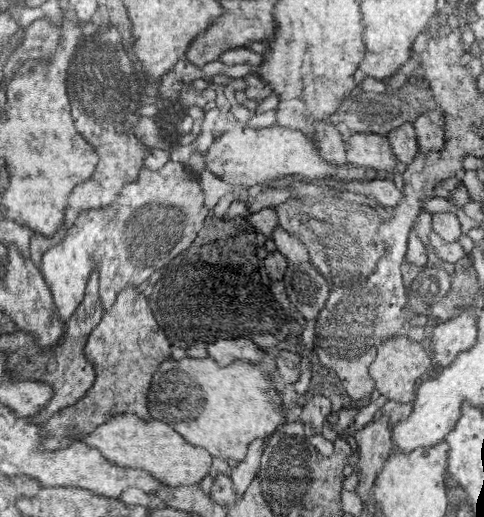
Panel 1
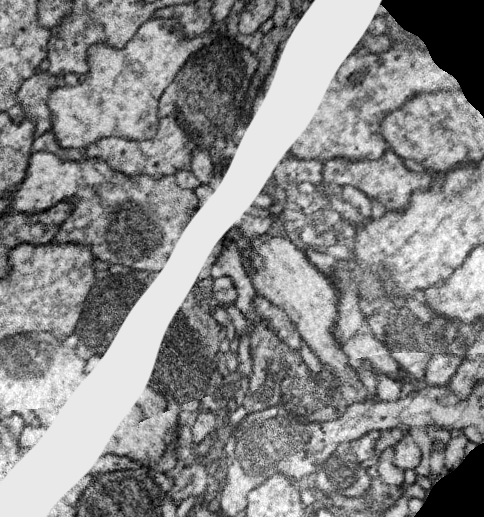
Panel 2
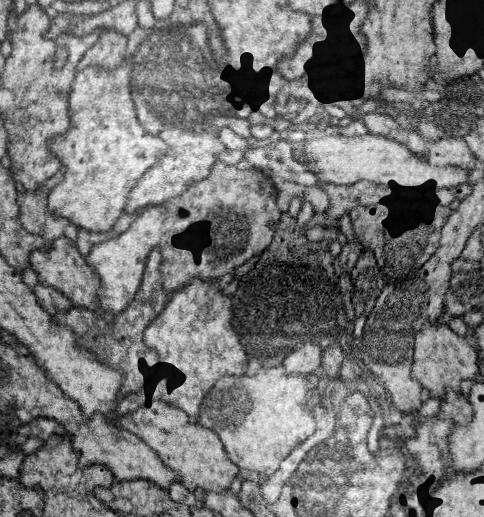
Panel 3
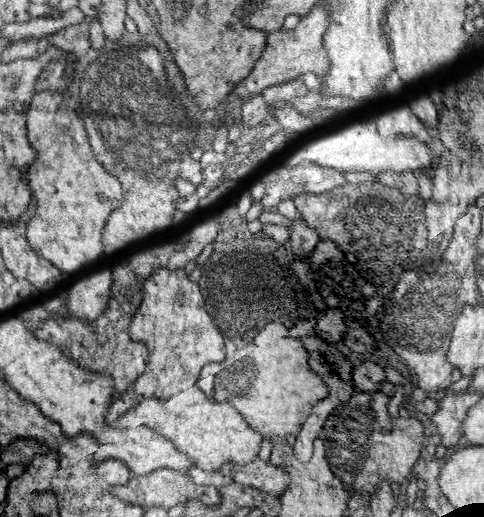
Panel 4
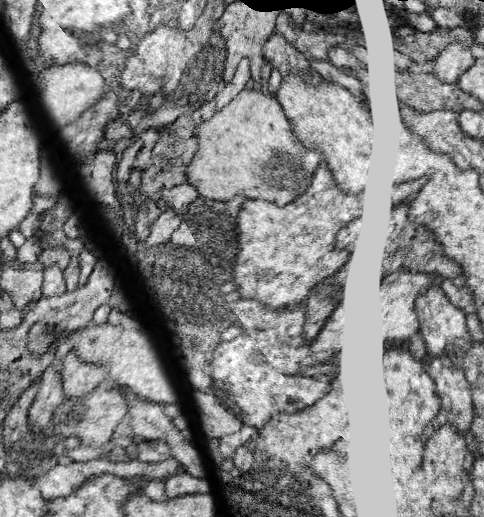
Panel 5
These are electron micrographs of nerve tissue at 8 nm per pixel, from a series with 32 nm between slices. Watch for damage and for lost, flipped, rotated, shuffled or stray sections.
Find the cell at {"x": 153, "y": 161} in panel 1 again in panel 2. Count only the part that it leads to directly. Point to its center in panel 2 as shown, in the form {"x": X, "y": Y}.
{"x": 186, "y": 180}

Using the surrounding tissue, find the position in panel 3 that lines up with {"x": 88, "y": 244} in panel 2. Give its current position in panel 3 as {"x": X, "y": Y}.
{"x": 194, "y": 280}

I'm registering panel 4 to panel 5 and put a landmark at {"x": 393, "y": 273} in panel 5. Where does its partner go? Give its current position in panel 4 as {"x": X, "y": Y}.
{"x": 101, "y": 310}

